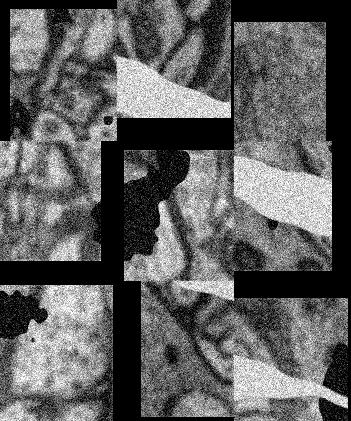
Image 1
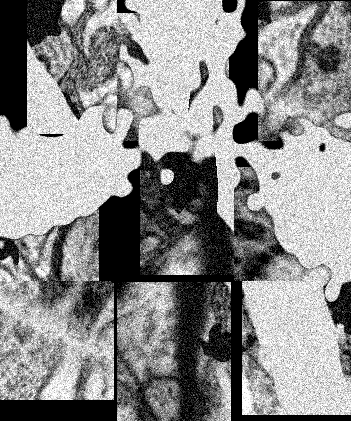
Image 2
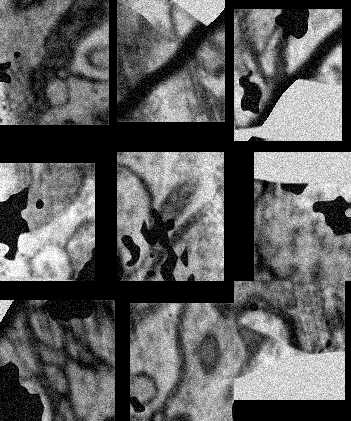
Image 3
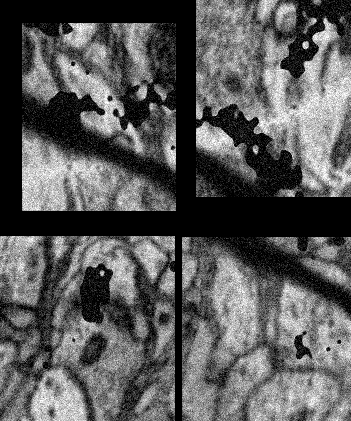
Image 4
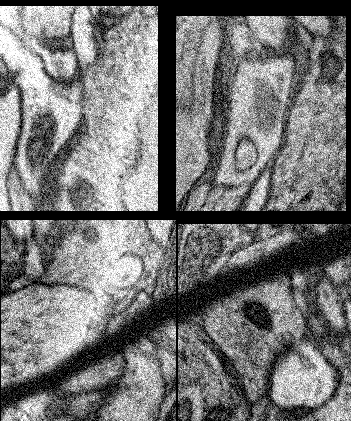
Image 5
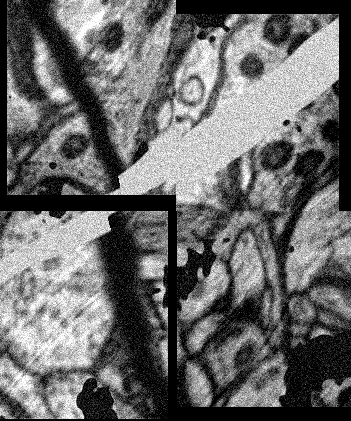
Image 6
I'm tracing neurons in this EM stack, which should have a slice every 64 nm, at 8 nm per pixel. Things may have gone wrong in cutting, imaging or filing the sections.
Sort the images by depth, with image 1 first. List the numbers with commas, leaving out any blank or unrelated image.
1, 6, 3, 2, 4, 5

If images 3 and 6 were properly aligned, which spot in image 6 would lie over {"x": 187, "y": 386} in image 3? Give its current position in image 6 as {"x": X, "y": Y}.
{"x": 228, "y": 88}

